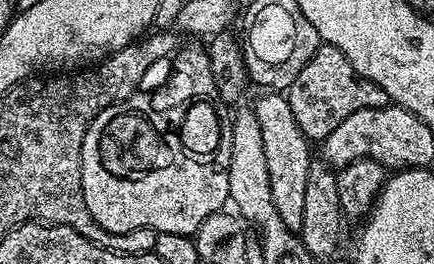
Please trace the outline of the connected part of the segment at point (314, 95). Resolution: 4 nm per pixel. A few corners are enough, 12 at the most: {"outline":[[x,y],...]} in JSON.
{"outline":[[324,43],[287,96],[295,123],[324,142],[355,111],[391,103],[339,47]]}

